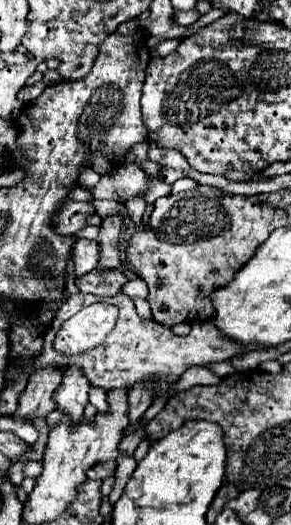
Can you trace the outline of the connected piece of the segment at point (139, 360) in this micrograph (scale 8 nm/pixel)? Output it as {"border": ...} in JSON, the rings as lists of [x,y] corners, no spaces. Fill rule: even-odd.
{"border":[[[79,292],[79,294],[71,294],[61,304],[59,312],[55,314],[55,320],[53,320],[51,328],[45,332],[45,344],[43,344],[41,354],[35,358],[33,370],[43,368],[43,366],[51,366],[51,364],[67,364],[67,366],[79,364],[81,370],[85,372],[85,376],[89,378],[89,382],[95,384],[95,386],[101,386],[107,392],[111,388],[133,386],[135,382],[141,382],[141,380],[159,378],[159,382],[155,382],[155,388],[157,388],[157,394],[161,394],[187,368],[203,366],[203,364],[209,364],[209,362],[231,360],[233,356],[239,356],[239,354],[249,352],[249,350],[257,350],[257,346],[243,348],[241,344],[223,336],[219,332],[219,328],[215,328],[215,324],[211,324],[211,322],[195,322],[189,336],[175,336],[175,334],[171,334],[169,328],[163,328],[163,324],[155,324],[155,320],[145,320],[145,318],[141,320],[135,312],[133,300],[125,294],[111,296],[111,298],[101,298],[101,296]],[[95,302],[107,302],[107,304],[115,304],[119,308],[119,318],[117,318],[117,324],[115,324],[113,332],[107,336],[107,340],[101,346],[97,346],[93,350],[87,350],[87,352],[77,354],[77,356],[59,354],[53,348],[53,340],[55,340],[57,332],[61,330],[61,324],[74,316],[74,313],[79,312],[83,306],[89,306],[89,304],[95,304]]]}

